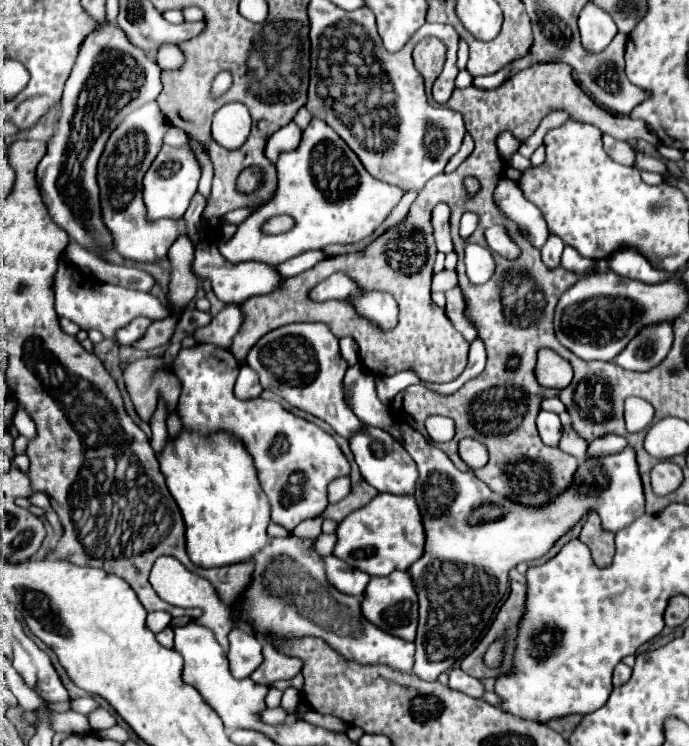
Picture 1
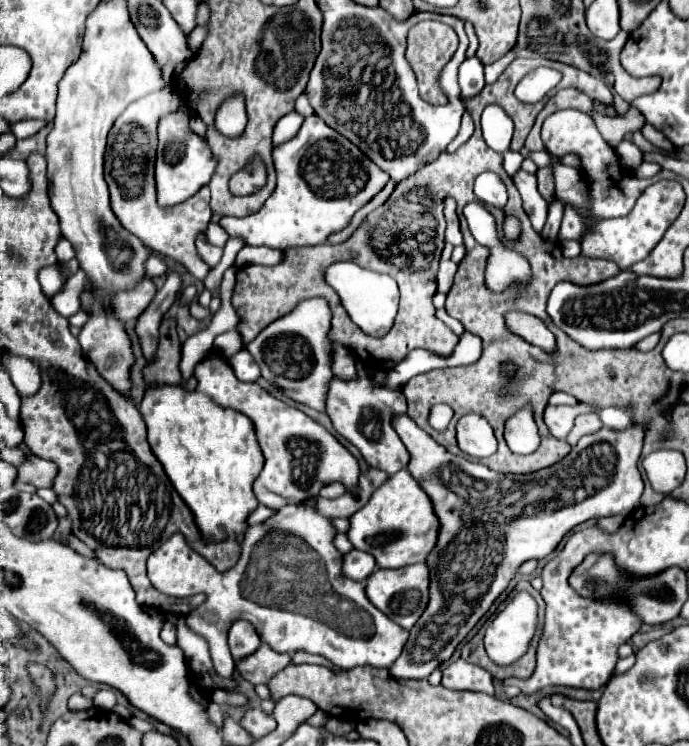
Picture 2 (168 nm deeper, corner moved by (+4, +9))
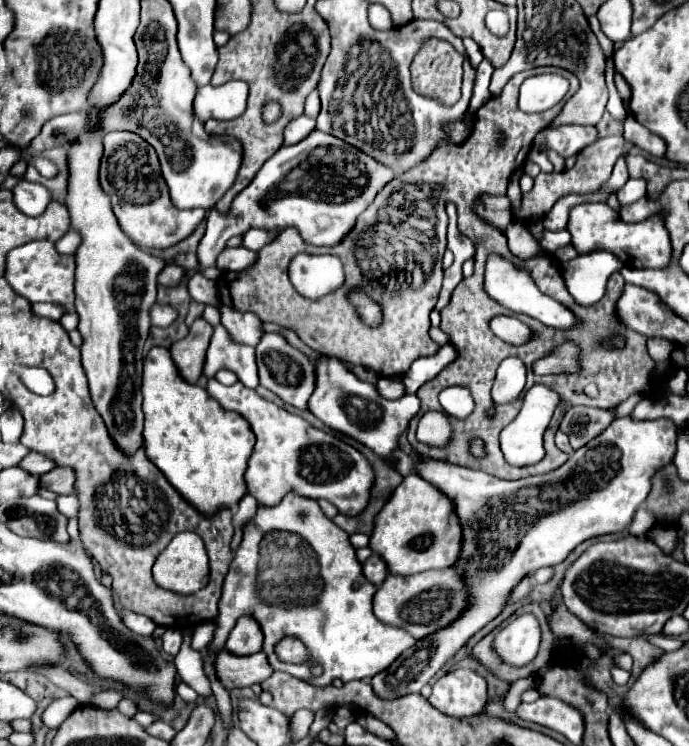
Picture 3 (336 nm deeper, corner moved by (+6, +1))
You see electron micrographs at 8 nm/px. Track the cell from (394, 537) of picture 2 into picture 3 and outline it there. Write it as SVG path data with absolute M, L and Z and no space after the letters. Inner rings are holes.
M407 475L397 487L389 501L383 505L383 509L377 513L373 521L373 533L369 539L369 549L379 555L385 565L389 567L391 575L415 575L423 573L429 569L447 569L457 561L459 555L459 545L461 545L461 527L457 527L457 515L453 511L453 503L441 491L437 491L431 483L423 481L419 475Z

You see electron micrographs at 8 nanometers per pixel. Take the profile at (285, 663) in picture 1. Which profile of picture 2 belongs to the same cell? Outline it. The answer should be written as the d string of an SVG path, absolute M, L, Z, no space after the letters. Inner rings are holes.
M265 643L249 657L243 657L243 661L235 661L235 669L243 679L247 679L253 685L267 683L275 673L285 669L291 663L291 657L287 653L277 653Z

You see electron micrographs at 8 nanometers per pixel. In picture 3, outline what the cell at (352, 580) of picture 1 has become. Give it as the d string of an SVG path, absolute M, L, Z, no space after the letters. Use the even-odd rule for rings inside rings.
M371 555L365 563L363 563L363 577L367 581L371 581L373 585L381 585L383 579L387 577L387 567L385 563L381 563L381 559L377 559L377 555Z

